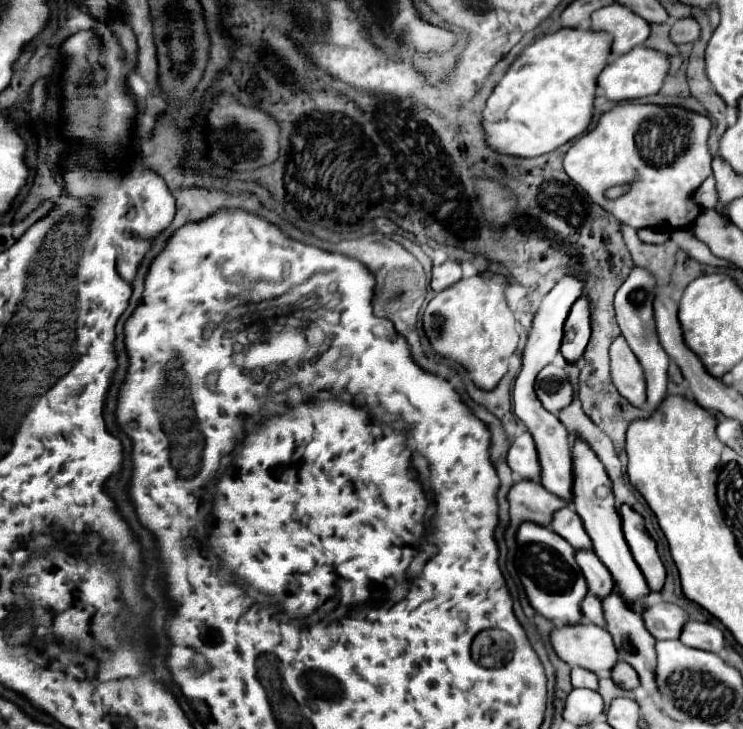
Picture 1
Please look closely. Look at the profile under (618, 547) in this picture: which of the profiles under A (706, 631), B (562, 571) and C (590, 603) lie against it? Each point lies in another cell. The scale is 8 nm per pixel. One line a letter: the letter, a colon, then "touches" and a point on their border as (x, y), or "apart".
A: apart
B: apart
C: apart

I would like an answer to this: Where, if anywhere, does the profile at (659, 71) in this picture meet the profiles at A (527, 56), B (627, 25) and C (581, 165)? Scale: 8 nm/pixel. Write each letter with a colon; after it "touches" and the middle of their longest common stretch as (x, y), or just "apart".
A: touches (598, 75)
B: touches (629, 50)
C: touches (624, 101)

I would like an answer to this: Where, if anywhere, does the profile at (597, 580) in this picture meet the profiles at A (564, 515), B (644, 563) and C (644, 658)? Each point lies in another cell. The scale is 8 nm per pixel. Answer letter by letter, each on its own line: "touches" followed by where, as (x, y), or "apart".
A: touches (584, 549)
B: apart
C: touches (609, 593)

